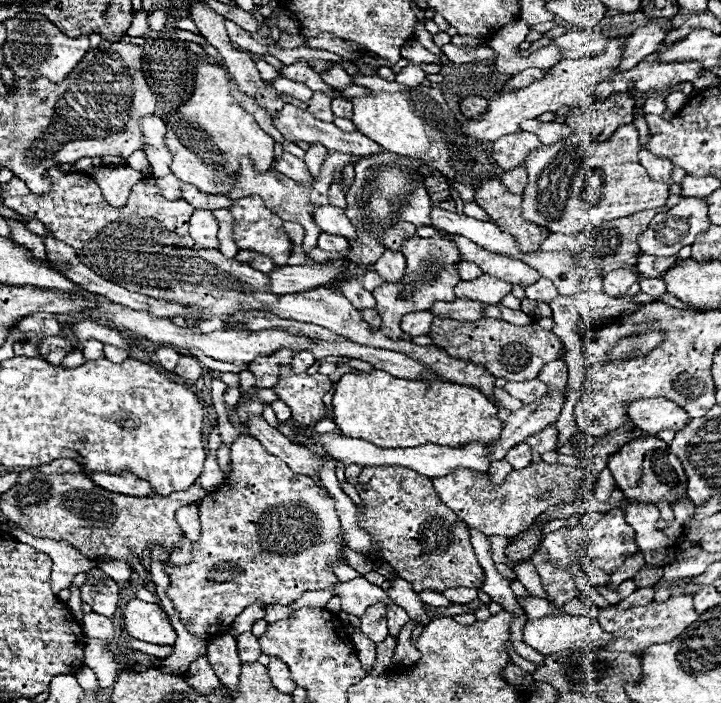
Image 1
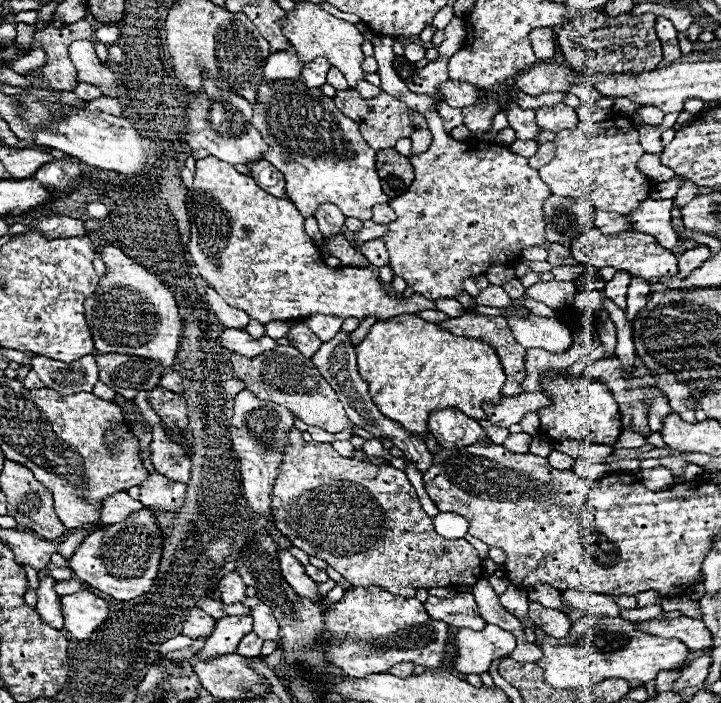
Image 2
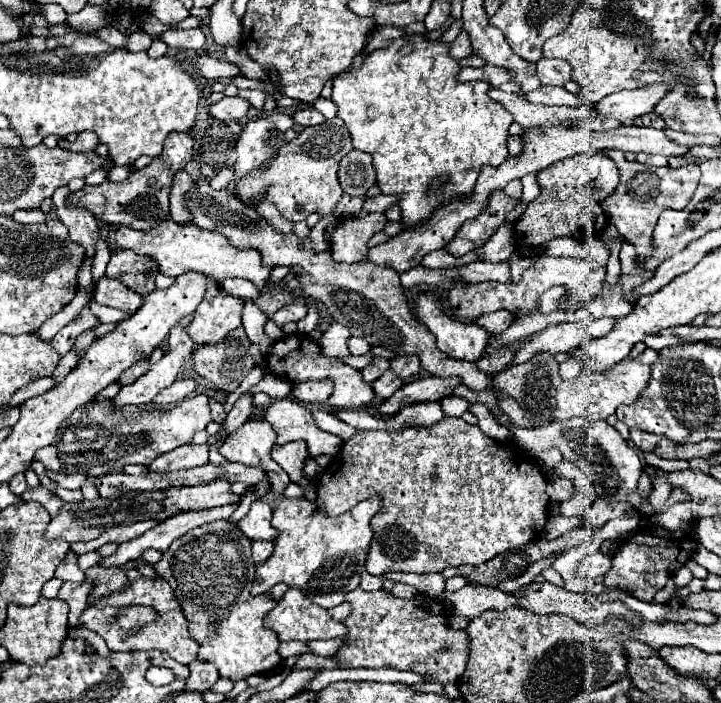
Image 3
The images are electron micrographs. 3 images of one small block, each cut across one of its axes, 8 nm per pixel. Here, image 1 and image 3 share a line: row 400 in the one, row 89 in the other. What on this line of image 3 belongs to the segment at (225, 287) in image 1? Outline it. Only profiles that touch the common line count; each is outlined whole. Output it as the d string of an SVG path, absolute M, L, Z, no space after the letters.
M492 88L490 98L500 102L524 130L536 126L558 126L564 120L596 120L598 112L592 112L592 106L580 104L580 108L564 108L564 106L544 106L544 104L530 104L522 96L506 94L502 90Z

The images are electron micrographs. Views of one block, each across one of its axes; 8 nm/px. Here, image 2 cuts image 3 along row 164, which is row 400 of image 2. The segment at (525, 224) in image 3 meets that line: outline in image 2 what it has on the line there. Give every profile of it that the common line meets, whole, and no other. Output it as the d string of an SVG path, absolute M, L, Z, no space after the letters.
M560 372L556 376L544 376L542 380L544 394L552 400L550 406L540 408L540 428L552 440L582 440L582 442L596 442L614 446L620 436L620 412L612 392L598 380L590 376L574 376L570 378L568 372Z

